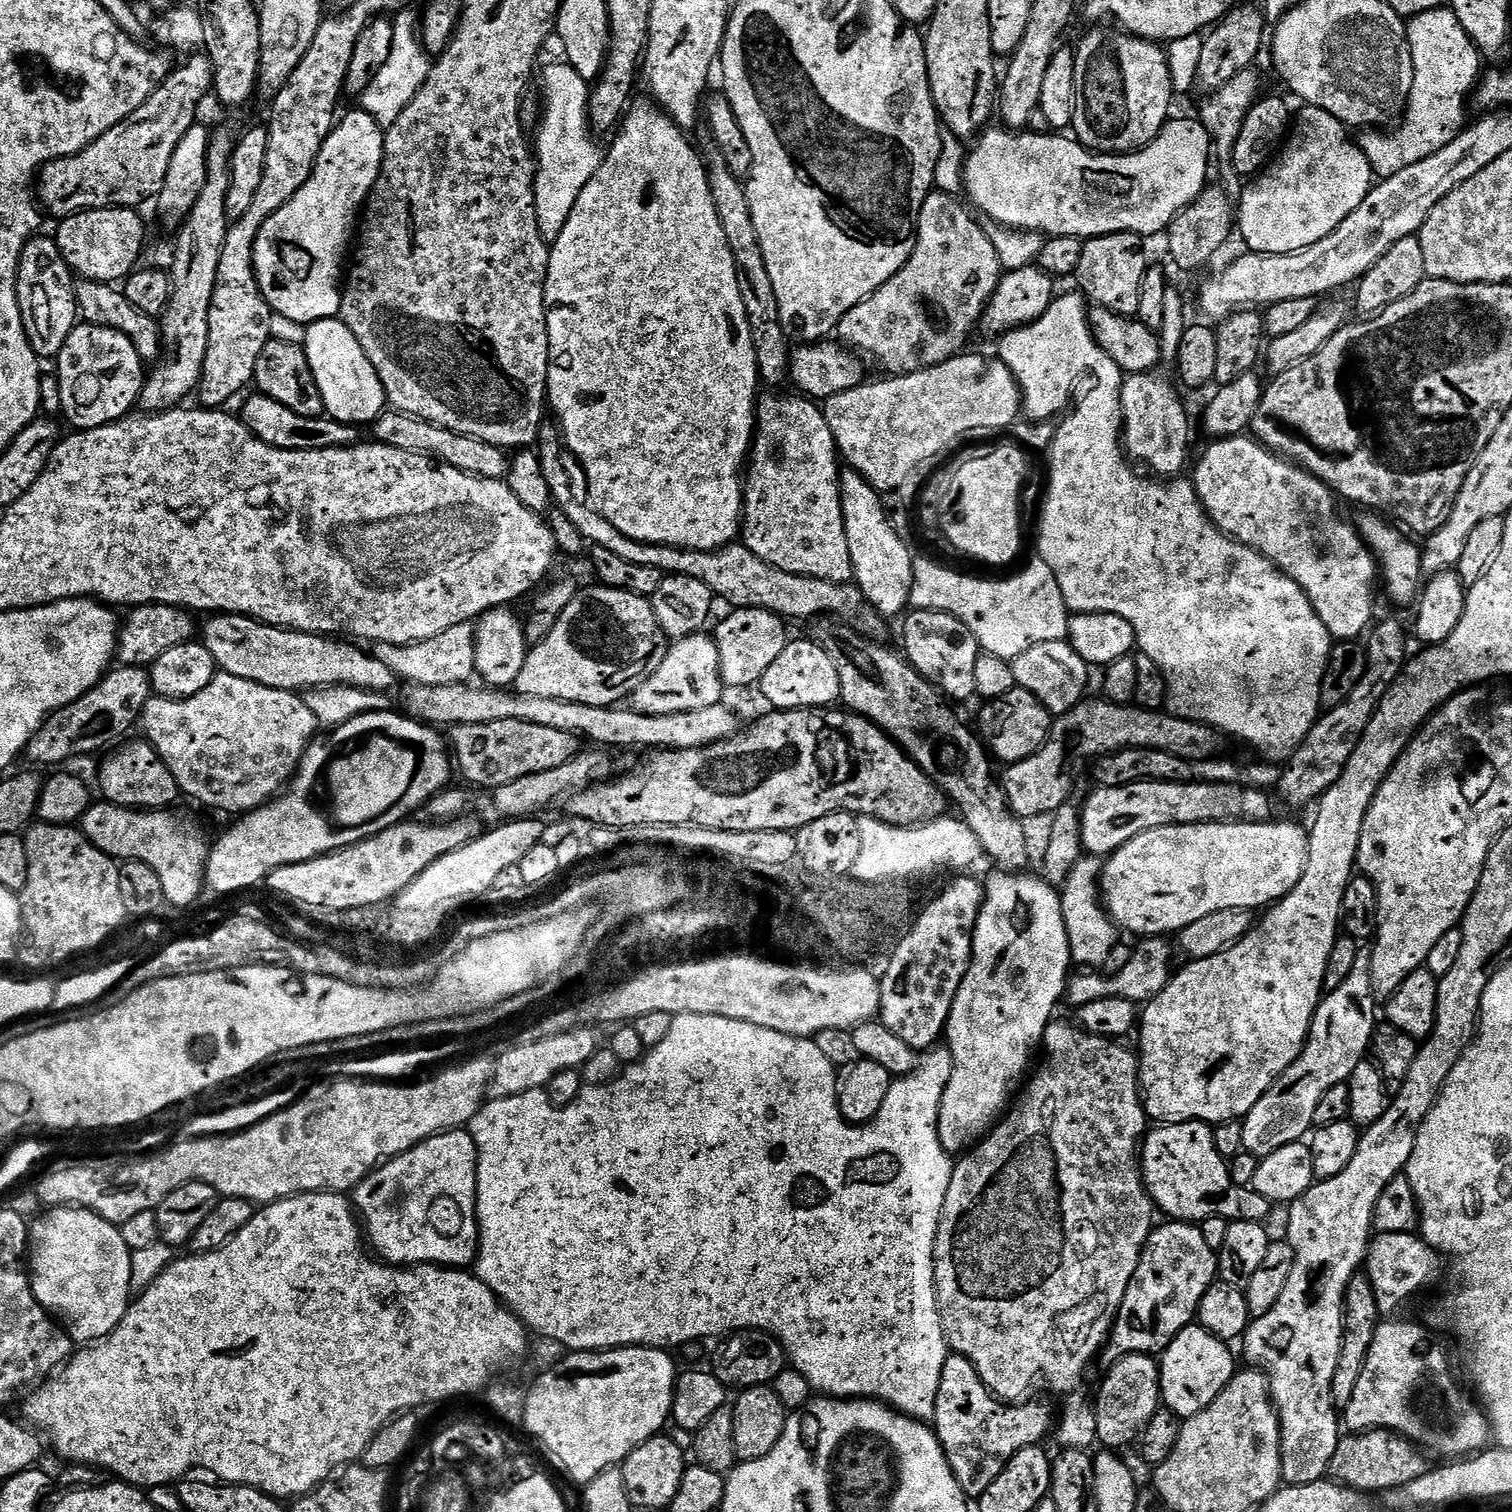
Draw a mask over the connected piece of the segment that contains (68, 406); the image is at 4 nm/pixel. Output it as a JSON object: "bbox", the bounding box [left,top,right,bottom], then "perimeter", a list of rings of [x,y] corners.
{"bbox":[55,323,146,429],"perimeter":[[[77,323],[70,338],[66,338],[55,364],[60,381],[62,416],[73,424],[73,429],[114,424],[125,419],[137,407],[140,392],[144,389],[146,364],[140,359],[131,337],[119,330]]]}

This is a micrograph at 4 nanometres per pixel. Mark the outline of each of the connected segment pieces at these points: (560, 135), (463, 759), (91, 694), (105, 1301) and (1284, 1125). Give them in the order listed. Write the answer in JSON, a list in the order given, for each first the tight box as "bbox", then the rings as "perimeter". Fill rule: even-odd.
[{"bbox":[534,62,605,246],"perimeter":[[[566,62],[559,63],[550,65],[540,76],[540,88],[544,91],[544,117],[541,118],[540,129],[536,132],[536,144],[534,140],[538,230],[549,246],[558,238],[558,234],[562,234],[562,226],[566,226],[570,218],[570,210],[574,210],[578,202],[578,194],[582,194],[586,182],[594,178],[605,154],[605,149],[596,145],[597,137],[594,135],[592,125],[588,122],[589,81],[584,80],[582,74],[578,74],[578,70],[574,70]]]},{"bbox":[450,720,582,790],"perimeter":[[[503,720],[489,724],[457,724],[451,732],[450,748],[459,775],[461,772],[470,783],[483,790],[506,786],[506,782],[526,778],[526,774],[554,770],[554,766],[573,760],[582,748],[574,733],[550,730],[550,726],[538,726],[534,722]]]},{"bbox":[26,667,153,766],"perimeter":[[[113,667],[100,683],[82,694],[82,698],[49,715],[44,727],[40,728],[35,738],[28,743],[26,756],[40,764],[64,766],[71,756],[88,756],[107,744],[115,745],[127,737],[124,735],[135,724],[137,727],[141,723],[144,707],[150,703],[153,695],[152,673],[148,668]]]},{"bbox":[30,1206,134,1346],"perimeter":[[[65,1206],[37,1215],[30,1224],[30,1279],[32,1293],[80,1346],[105,1340],[126,1314],[134,1293],[130,1286],[132,1251],[122,1242],[119,1227],[85,1208]]]},{"bbox":[1243,951,1378,1158],"perimeter":[[[1357,951],[1354,970],[1350,970],[1346,982],[1321,999],[1312,1019],[1312,1031],[1308,1033],[1308,1042],[1300,1051],[1300,1057],[1243,1117],[1243,1151],[1263,1158],[1274,1154],[1274,1150],[1282,1150],[1282,1146],[1303,1141],[1313,1127],[1314,1109],[1318,1107],[1318,1102],[1322,1102],[1322,1094],[1348,1081],[1352,1071],[1369,1055],[1378,1027],[1378,1001],[1372,989],[1371,965],[1371,951]]]}]

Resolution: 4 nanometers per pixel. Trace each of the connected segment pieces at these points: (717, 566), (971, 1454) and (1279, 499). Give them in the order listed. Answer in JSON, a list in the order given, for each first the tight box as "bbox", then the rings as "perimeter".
[{"bbox":[538,423,885,637],"perimeter":[[[545,423],[541,427],[538,441],[538,455],[546,474],[546,486],[550,486],[555,507],[566,512],[570,521],[577,526],[578,533],[589,545],[610,550],[618,554],[618,558],[626,558],[626,562],[634,562],[638,566],[654,566],[666,574],[698,578],[698,582],[706,582],[713,597],[720,599],[721,596],[726,603],[732,604],[728,606],[764,608],[781,618],[793,616],[796,620],[811,621],[813,618],[825,616],[843,620],[863,636],[883,637],[885,617],[869,604],[855,583],[835,584],[822,578],[810,578],[778,570],[762,562],[762,558],[758,558],[758,554],[750,551],[743,542],[733,542],[716,552],[690,552],[682,548],[666,548],[663,544],[643,544],[634,538],[626,538],[626,534],[610,526],[610,522],[606,522],[606,518],[602,518],[602,514],[598,514],[581,493],[581,497],[576,493],[572,476],[564,465],[563,456],[566,456],[566,452],[562,447],[561,433],[557,425],[551,423]]]},{"bbox":[934,1355,1054,1498],"perimeter":[[[949,1355],[948,1361],[942,1366],[942,1382],[938,1386],[936,1395],[936,1414],[934,1417],[934,1431],[940,1440],[942,1450],[950,1462],[950,1470],[954,1478],[958,1478],[958,1486],[962,1486],[964,1495],[969,1498],[978,1498],[990,1490],[990,1482],[1002,1474],[1002,1470],[1022,1450],[1031,1444],[1040,1444],[1043,1436],[1053,1431],[1054,1412],[1043,1404],[1043,1399],[1033,1398],[1022,1404],[1006,1404],[997,1400],[982,1378],[976,1373],[976,1367],[965,1356]]]},{"bbox":[1194,435,1378,641],"perimeter":[[[1251,435],[1212,440],[1209,445],[1196,464],[1196,476],[1194,475],[1196,496],[1200,499],[1200,505],[1208,511],[1208,517],[1226,535],[1242,542],[1247,548],[1260,552],[1291,580],[1298,582],[1298,586],[1302,586],[1306,598],[1310,598],[1314,610],[1322,618],[1333,641],[1359,641],[1373,623],[1376,588],[1378,592],[1378,561],[1368,543],[1356,531],[1355,523],[1351,519],[1343,520],[1340,517],[1340,512],[1336,509],[1336,493],[1317,476],[1313,476],[1299,464],[1277,456]]]}]

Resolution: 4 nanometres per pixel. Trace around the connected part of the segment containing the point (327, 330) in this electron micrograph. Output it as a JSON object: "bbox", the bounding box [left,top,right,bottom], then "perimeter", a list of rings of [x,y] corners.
{"bbox":[302,318,386,425],"perimeter":[[[339,318],[315,320],[307,325],[307,329],[302,347],[310,362],[314,382],[318,382],[318,390],[324,399],[325,413],[339,424],[371,425],[385,411],[386,397],[382,382],[370,358],[366,358],[358,338],[354,338]]]}

